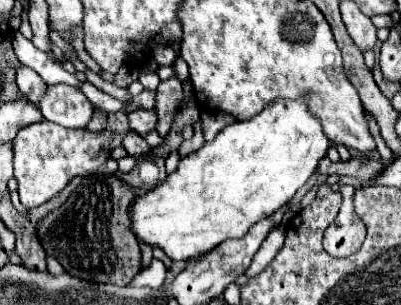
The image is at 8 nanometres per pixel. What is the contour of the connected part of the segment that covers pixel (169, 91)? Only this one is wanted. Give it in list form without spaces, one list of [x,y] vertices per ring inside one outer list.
[[[173,76],[171,80],[159,84],[159,88],[157,88],[157,106],[155,108],[157,108],[157,116],[159,116],[157,132],[161,136],[169,134],[173,118],[175,118],[175,112],[177,112],[177,108],[183,102],[189,102],[189,100],[185,98],[183,86],[181,86],[181,82],[179,82],[177,76]]]

